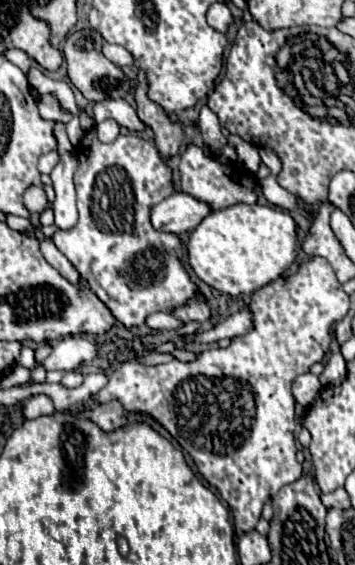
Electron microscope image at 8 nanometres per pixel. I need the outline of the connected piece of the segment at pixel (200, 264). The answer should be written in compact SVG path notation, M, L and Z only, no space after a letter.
M234 204L210 212L190 232L186 242L188 262L196 276L230 296L250 296L272 280L278 280L280 274L294 264L296 246L298 238L292 216L260 204Z

